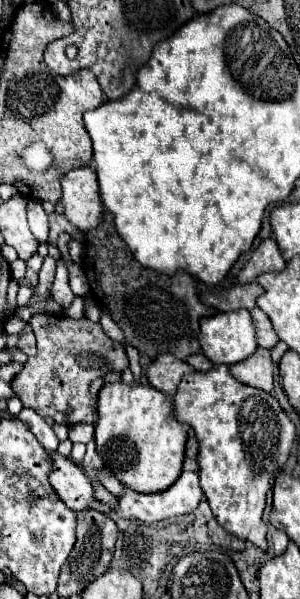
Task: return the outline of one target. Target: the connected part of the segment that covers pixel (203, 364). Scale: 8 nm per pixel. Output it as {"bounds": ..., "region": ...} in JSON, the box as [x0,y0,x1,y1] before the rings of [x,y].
{"bounds":[187,354,213,370],"region":[[[195,354],[195,356],[187,356],[187,364],[191,364],[195,370],[209,370],[213,368],[213,364],[203,356],[203,354]]]}

